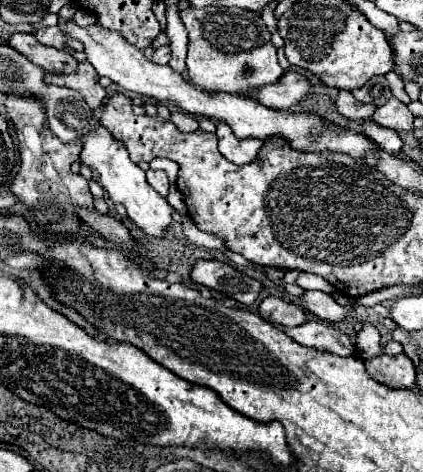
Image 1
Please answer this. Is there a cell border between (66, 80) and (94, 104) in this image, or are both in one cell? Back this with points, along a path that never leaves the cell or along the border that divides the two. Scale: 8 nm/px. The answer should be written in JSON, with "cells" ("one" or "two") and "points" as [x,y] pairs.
{"cells":"one","points":[[88,95]]}

